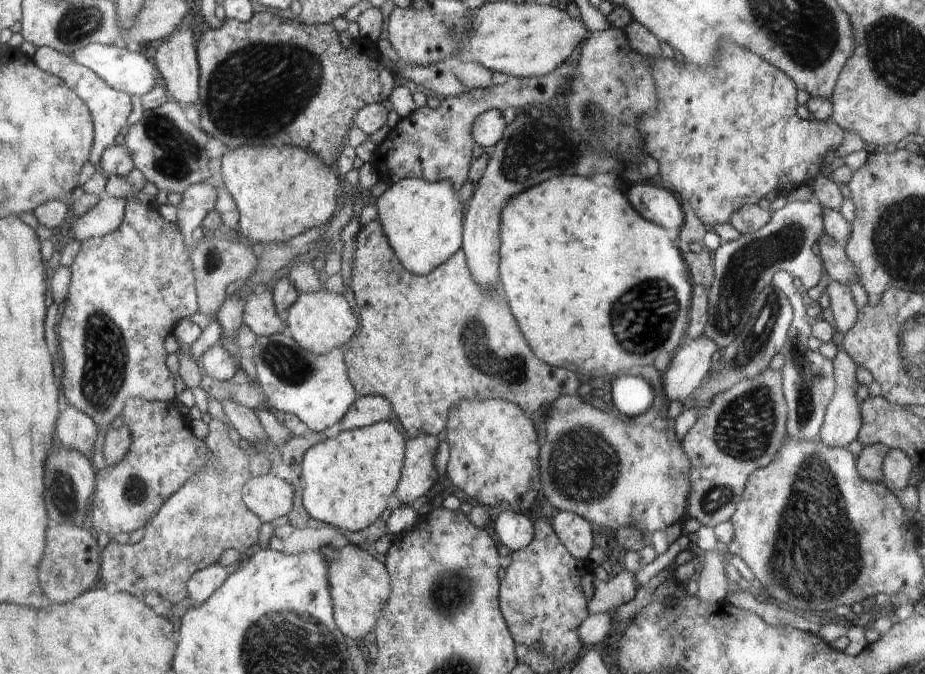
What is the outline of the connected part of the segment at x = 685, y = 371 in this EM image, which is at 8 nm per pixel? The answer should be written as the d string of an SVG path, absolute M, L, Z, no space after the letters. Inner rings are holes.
M704 334L698 340L678 348L666 366L668 374L664 380L664 390L667 398L688 403L710 373L717 353L718 345Z

